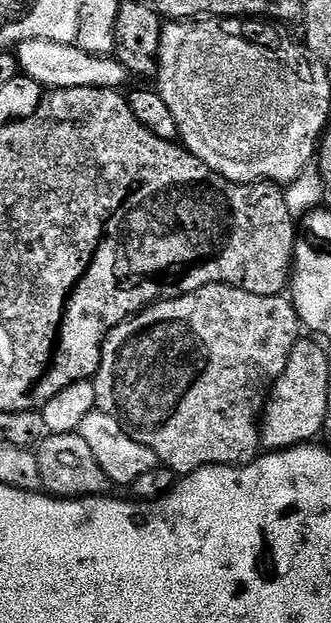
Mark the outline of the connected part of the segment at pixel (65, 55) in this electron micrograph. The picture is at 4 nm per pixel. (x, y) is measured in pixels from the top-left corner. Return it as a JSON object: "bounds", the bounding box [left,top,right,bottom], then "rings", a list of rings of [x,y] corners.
{"bounds":[16,40,128,90],"rings":[[[28,40],[16,47],[19,70],[36,80],[45,90],[75,89],[92,86],[94,89],[117,89],[128,81],[126,68],[117,58],[100,58],[83,51],[75,44],[58,44],[48,40]]]}

